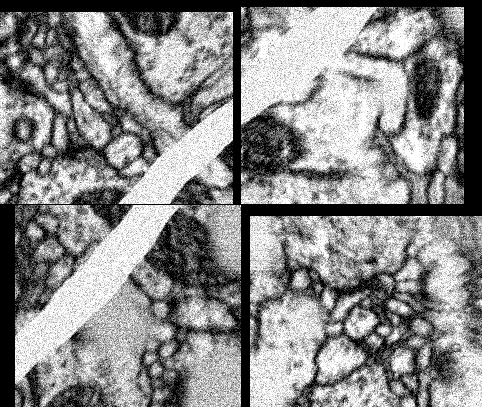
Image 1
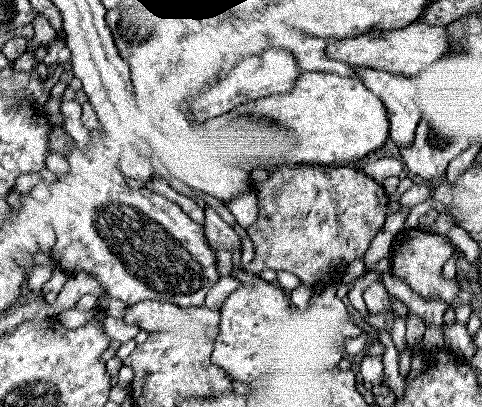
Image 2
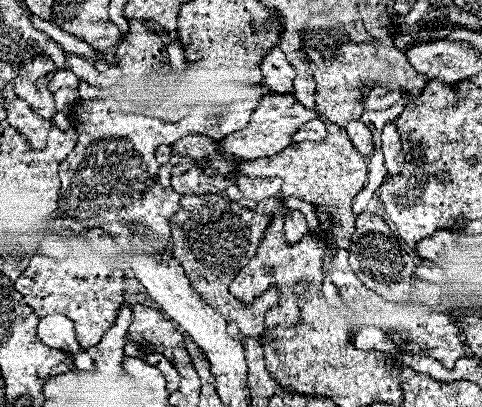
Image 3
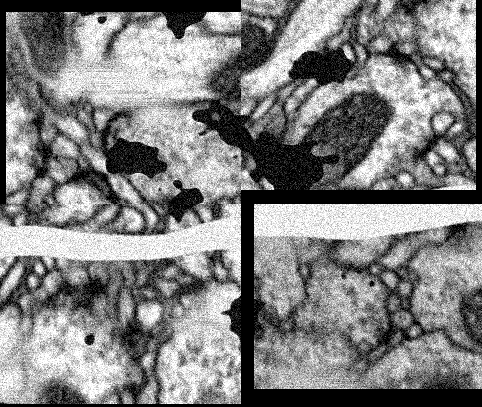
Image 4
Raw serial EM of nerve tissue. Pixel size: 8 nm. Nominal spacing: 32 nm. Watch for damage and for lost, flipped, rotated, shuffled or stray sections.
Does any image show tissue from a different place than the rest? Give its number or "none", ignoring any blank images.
3

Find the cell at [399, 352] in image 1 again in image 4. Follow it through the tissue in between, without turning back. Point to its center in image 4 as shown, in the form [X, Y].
[149, 313]

